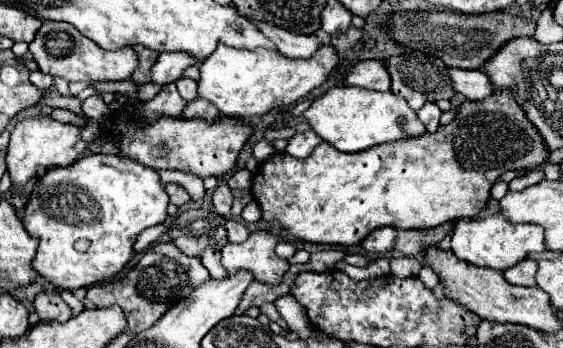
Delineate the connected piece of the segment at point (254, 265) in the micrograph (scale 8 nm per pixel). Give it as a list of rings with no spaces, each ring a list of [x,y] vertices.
[[[254,231],[250,233],[248,241],[240,245],[226,243],[222,247],[222,265],[228,275],[250,271],[254,281],[276,287],[282,283],[282,277],[288,271],[288,261],[276,257],[274,253],[276,243],[278,239],[274,233]]]

